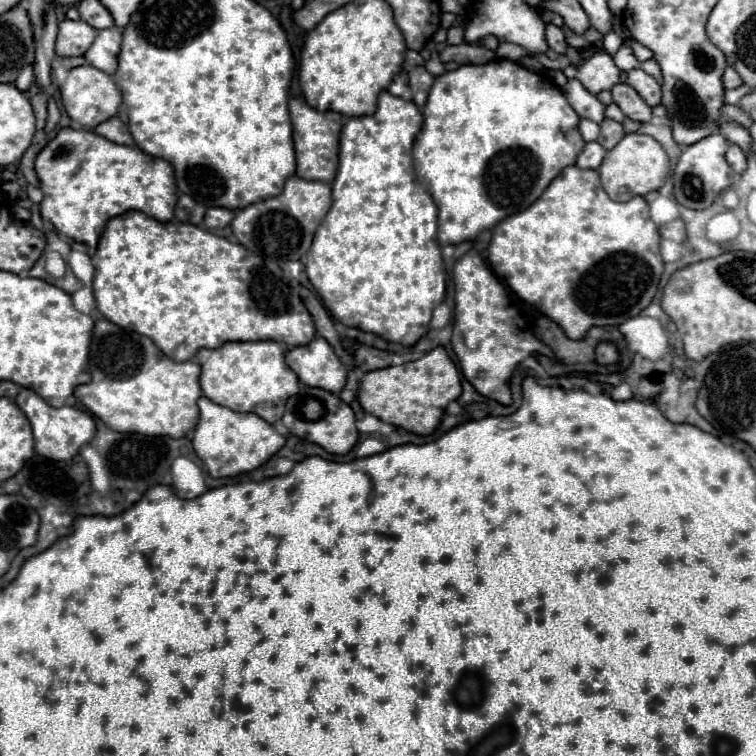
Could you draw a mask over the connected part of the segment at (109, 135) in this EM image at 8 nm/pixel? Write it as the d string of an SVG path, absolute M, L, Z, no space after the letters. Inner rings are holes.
M113 116L113 118L105 120L105 122L101 122L101 124L95 128L95 132L101 134L101 136L105 136L107 140L117 142L117 144L133 144L133 136L129 134L129 128L127 128L117 116Z

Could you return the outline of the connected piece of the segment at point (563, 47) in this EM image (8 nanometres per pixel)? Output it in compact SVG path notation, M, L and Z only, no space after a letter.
M547 24L547 42L549 42L549 48L555 50L557 54L565 54L567 52L567 42L565 42L565 36L561 32L561 28L553 26L553 24Z

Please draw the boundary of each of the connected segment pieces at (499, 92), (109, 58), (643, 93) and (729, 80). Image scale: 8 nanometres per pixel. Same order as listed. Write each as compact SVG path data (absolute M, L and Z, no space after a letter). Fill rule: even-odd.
M497 60L497 62L489 62L489 64L467 64L461 66L453 72L445 72L441 76L435 78L435 84L429 92L429 100L423 108L423 130L419 132L415 144L413 144L413 158L415 158L415 172L417 172L417 180L427 188L427 192L433 196L435 204L437 204L437 242L441 246L447 244L461 244L465 240L475 240L483 230L493 228L495 224L499 224L501 220L505 220L507 216L513 216L517 212L523 212L525 208L529 208L541 194L543 190L551 184L551 180L555 176L559 176L559 172L571 164L575 164L579 152L585 146L585 140L581 138L577 126L579 126L579 116L577 112L571 108L571 104L567 102L567 98L563 96L563 92L555 86L551 86L549 82L545 82L539 74L523 68L517 62L509 62L509 60Z
M115 26L105 28L105 32L97 32L97 38L85 52L85 58L89 64L103 70L105 74L113 74L117 70L119 48L121 48L121 30Z
M635 68L627 72L627 84L635 88L635 92L649 104L649 106L657 106L661 102L661 86L657 84L657 80L653 76L649 76L647 72Z
M729 66L729 68L725 70L723 84L725 84L725 88L737 88L737 86L741 86L741 84L743 84L743 78L735 72L735 68L733 68L733 66Z

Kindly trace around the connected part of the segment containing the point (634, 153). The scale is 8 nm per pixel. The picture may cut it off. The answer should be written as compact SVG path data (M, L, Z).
M639 132L625 134L623 140L613 150L607 152L597 172L601 176L601 184L609 194L609 198L615 202L625 202L631 200L633 196L645 196L647 192L659 190L669 176L669 158L663 146L655 138Z

